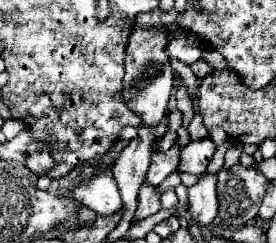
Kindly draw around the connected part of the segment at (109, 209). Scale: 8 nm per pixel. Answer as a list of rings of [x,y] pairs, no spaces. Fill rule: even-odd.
[[[111,168],[95,172],[91,178],[85,178],[79,182],[73,190],[71,196],[95,210],[99,216],[109,216],[121,208],[121,196],[117,190],[117,180],[113,178]]]

